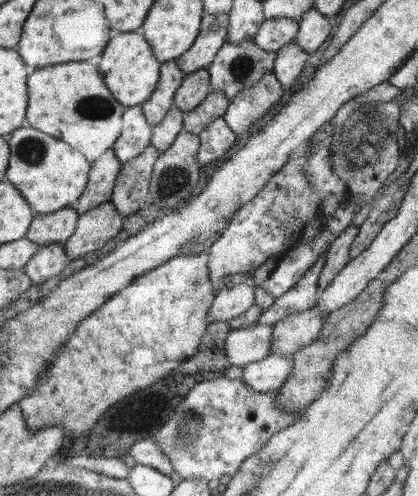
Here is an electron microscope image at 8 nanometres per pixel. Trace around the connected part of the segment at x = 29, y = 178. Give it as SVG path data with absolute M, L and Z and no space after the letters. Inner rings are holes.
M20 128L10 140L11 168L7 179L27 196L38 213L58 212L76 202L87 191L92 164L90 159L60 137L46 134L38 128Z

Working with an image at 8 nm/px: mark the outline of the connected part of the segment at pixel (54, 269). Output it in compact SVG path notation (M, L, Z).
M63 242L53 243L44 246L38 254L34 255L26 271L30 273L34 283L42 286L46 281L60 276L72 261Z

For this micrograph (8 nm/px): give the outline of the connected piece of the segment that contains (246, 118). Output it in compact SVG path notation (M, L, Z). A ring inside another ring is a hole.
M274 71L264 73L256 84L234 96L223 117L236 135L244 134L252 123L280 101L284 91Z

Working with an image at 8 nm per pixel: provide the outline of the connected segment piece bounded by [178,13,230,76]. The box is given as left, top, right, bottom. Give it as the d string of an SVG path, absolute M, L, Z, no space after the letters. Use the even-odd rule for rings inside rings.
M205 14L202 21L202 31L195 40L194 46L179 59L180 67L186 76L201 68L208 68L214 62L215 56L227 42L230 28L230 14Z

